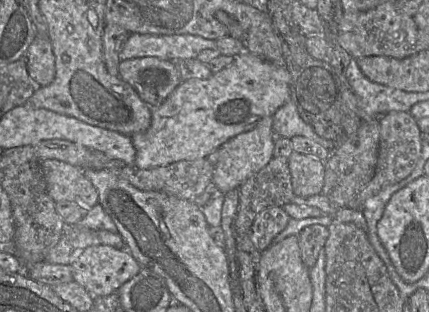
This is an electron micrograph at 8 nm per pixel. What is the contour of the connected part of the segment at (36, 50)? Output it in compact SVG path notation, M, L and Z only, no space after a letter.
M37 35L26 55L27 71L37 87L51 84L55 78L55 56L51 42L46 35Z

